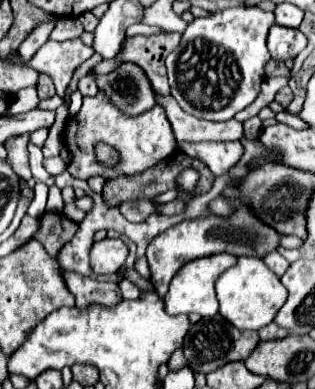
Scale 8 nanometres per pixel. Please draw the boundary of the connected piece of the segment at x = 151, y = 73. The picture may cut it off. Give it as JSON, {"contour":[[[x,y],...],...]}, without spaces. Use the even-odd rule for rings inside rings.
{"contour":[[[180,33],[126,37],[118,59],[138,63],[148,73],[148,79],[150,79],[152,87],[156,89],[156,93],[160,93],[162,97],[168,97],[170,87],[168,87],[168,79],[166,79],[164,59],[168,57],[168,53],[172,53],[172,49],[176,49],[180,39],[182,39]]]}

